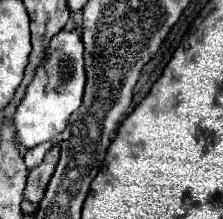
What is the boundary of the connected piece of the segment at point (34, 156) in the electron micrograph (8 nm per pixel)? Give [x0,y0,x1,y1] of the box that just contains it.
[25,143,51,169]

